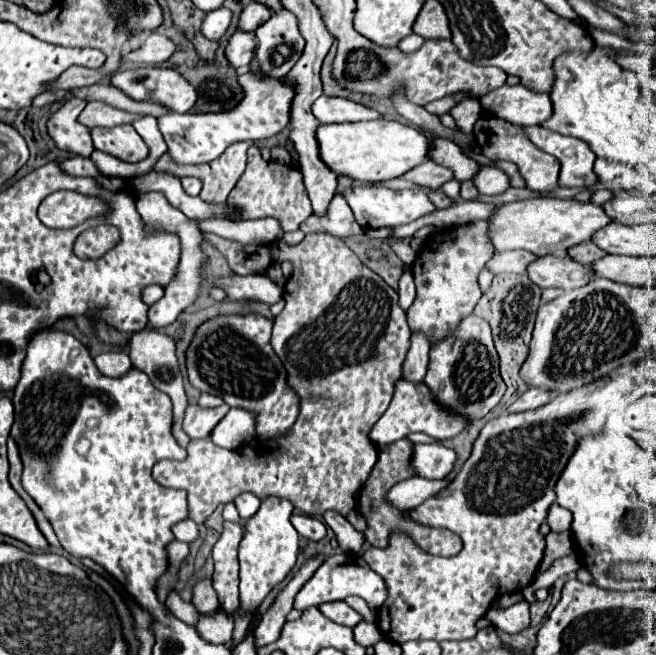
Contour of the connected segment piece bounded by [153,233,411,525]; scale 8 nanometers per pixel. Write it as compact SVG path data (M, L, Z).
M311 233L297 245L277 239L271 245L271 255L283 255L283 259L293 263L293 273L283 287L283 299L287 299L287 305L273 321L271 345L287 367L289 385L301 397L301 413L291 435L285 435L285 439L253 439L239 451L221 449L209 439L191 441L187 445L185 461L159 461L153 467L155 481L189 493L191 519L199 525L205 523L219 503L231 503L237 495L247 491L261 501L267 497L287 499L301 513L315 517L325 511L337 511L347 517L355 511L359 501L357 493L377 461L377 447L367 439L367 433L389 407L395 379L399 379L403 359L409 351L411 329L405 311L397 303L397 291L365 267L339 237Z

